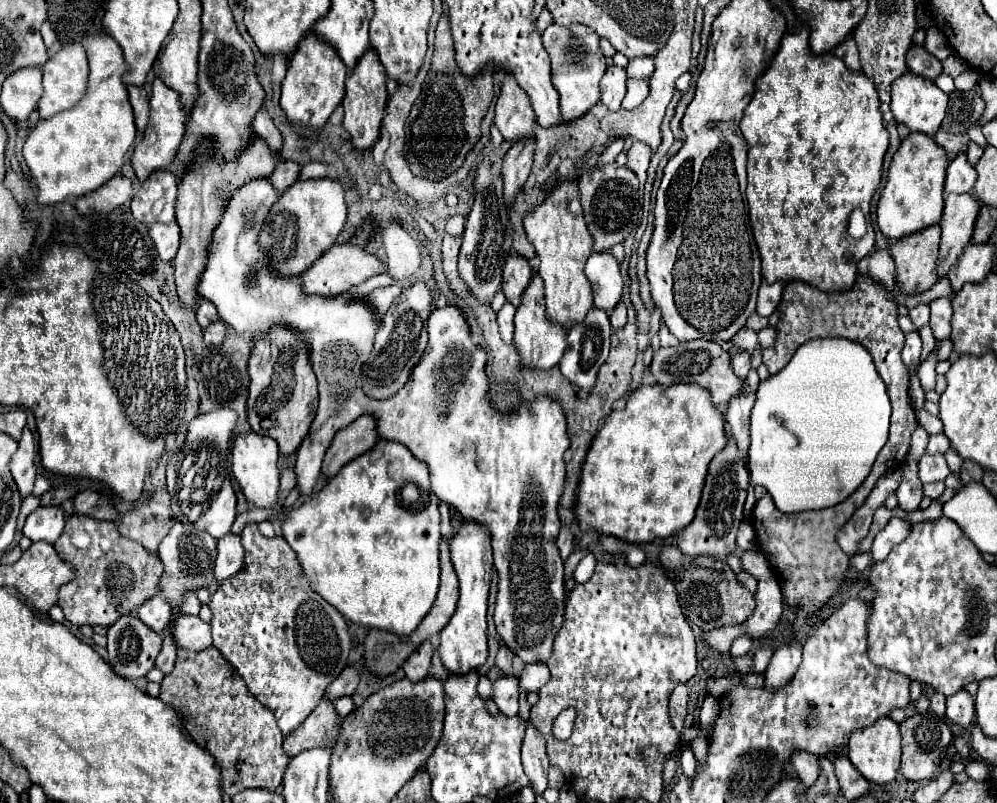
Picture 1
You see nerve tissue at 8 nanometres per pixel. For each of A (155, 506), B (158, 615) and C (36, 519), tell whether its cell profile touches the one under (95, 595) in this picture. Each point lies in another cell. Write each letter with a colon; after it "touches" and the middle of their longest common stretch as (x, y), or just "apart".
A: touches (134, 540)
B: touches (145, 601)
C: touches (62, 530)

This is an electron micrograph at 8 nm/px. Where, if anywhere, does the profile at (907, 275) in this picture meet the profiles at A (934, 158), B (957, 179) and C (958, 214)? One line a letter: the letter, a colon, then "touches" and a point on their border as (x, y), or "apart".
A: touches (915, 231)
B: apart
C: touches (939, 250)

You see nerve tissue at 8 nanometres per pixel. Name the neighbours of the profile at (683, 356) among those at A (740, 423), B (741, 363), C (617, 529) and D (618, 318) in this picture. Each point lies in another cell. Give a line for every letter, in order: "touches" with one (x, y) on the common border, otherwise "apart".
A: touches (733, 398)
B: touches (733, 370)
C: touches (700, 386)
D: apart

